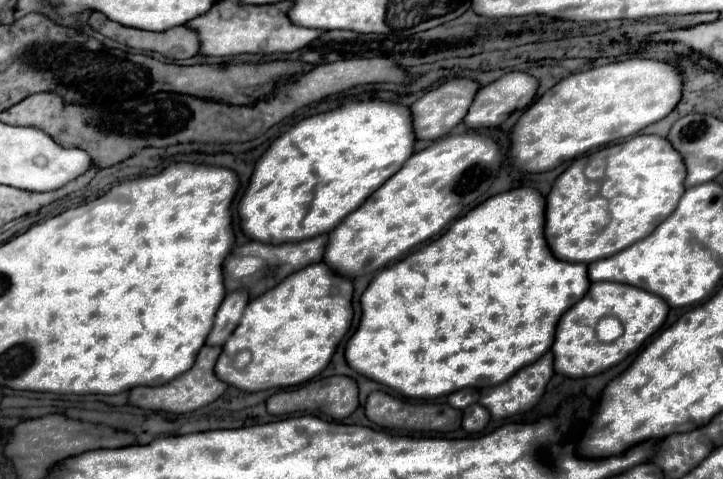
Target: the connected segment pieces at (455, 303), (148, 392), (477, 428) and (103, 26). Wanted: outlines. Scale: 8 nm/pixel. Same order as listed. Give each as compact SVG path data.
M516 188L516 190L496 194L496 196L488 198L486 202L478 204L476 208L472 208L466 216L458 218L438 240L426 244L424 248L408 254L406 258L394 262L388 268L384 268L368 284L368 288L364 290L364 294L360 298L362 318L360 318L358 330L348 340L346 352L344 352L348 366L354 372L366 376L368 380L374 380L374 382L380 382L380 384L392 388L394 392L398 392L404 398L434 400L434 398L448 396L448 394L462 390L462 388L496 386L496 384L508 380L514 372L518 372L526 364L532 364L534 360L538 360L538 356L542 356L544 352L548 352L554 342L554 330L556 330L560 316L586 294L590 280L588 280L586 264L566 264L566 262L552 256L552 252L544 240L544 206L546 206L544 196L534 188Z
M204 346L196 356L196 364L186 374L182 374L182 376L174 378L170 384L164 384L158 388L132 388L130 396L128 396L128 404L144 408L144 410L164 410L164 412L172 412L172 414L186 414L186 412L198 410L206 404L214 402L228 388L214 374L214 366L216 366L220 352L222 352L222 348Z
M472 404L470 408L464 410L462 428L464 428L466 432L470 432L470 434L472 434L472 432L482 432L484 426L488 424L488 420L490 420L488 410L486 410L484 406L480 406L480 404Z
M92 12L88 18L88 24L92 30L116 42L122 42L138 50L160 52L164 58L170 58L170 60L192 58L198 52L198 36L186 26L178 26L166 32L146 32L146 30L126 28L114 20L108 20L100 12Z

